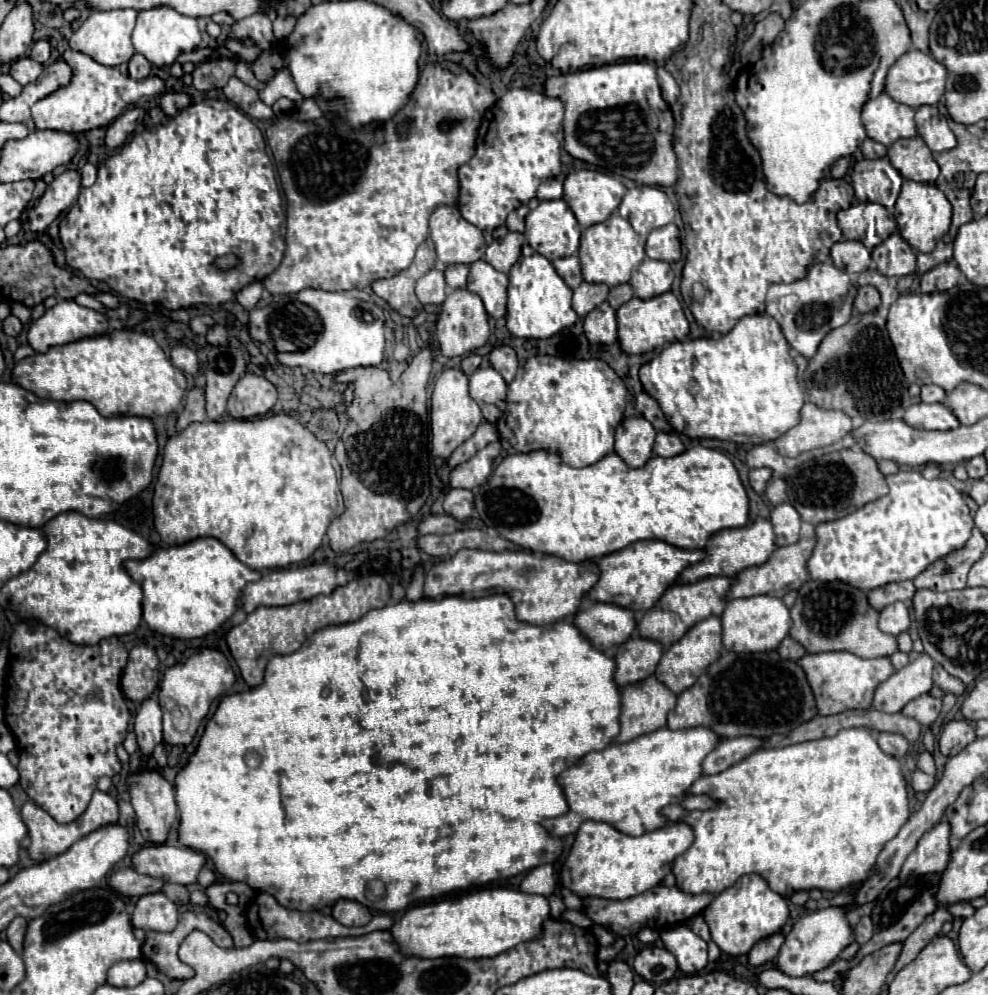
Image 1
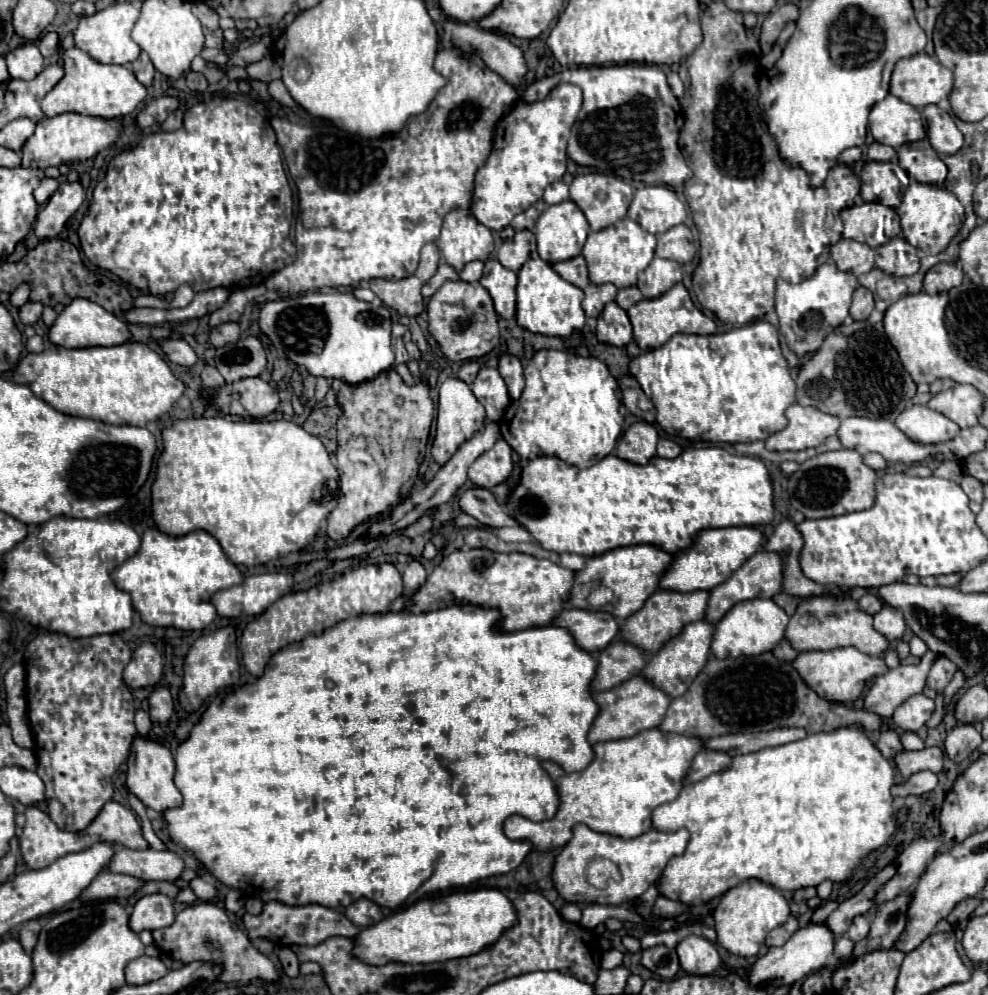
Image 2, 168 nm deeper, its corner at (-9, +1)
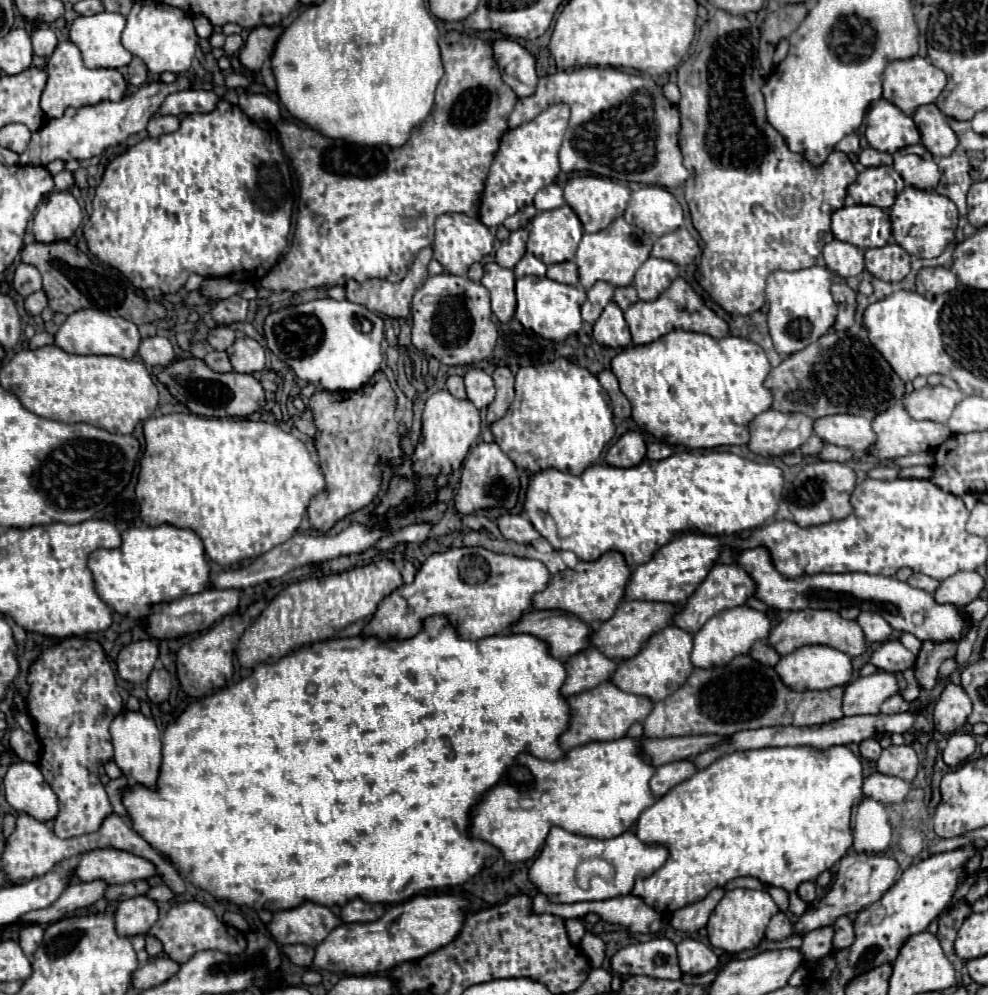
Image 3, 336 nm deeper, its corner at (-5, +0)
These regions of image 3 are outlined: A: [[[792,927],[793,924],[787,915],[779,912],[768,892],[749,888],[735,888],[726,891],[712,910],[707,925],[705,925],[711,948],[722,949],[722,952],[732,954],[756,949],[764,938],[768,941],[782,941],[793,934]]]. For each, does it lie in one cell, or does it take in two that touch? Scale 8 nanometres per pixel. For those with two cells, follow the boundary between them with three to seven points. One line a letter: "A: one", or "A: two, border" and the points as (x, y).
A: two, border (779, 912), (776, 912), (769, 919), (764, 930), (765, 937)

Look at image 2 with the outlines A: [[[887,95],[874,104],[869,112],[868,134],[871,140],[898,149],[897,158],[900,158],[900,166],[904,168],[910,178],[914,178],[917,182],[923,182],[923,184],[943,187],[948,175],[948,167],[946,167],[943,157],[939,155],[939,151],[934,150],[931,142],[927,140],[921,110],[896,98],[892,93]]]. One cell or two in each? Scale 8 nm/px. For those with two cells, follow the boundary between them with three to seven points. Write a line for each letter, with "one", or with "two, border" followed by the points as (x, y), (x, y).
A: two, border (926, 138), (923, 137), (915, 141), (905, 142), (898, 149)

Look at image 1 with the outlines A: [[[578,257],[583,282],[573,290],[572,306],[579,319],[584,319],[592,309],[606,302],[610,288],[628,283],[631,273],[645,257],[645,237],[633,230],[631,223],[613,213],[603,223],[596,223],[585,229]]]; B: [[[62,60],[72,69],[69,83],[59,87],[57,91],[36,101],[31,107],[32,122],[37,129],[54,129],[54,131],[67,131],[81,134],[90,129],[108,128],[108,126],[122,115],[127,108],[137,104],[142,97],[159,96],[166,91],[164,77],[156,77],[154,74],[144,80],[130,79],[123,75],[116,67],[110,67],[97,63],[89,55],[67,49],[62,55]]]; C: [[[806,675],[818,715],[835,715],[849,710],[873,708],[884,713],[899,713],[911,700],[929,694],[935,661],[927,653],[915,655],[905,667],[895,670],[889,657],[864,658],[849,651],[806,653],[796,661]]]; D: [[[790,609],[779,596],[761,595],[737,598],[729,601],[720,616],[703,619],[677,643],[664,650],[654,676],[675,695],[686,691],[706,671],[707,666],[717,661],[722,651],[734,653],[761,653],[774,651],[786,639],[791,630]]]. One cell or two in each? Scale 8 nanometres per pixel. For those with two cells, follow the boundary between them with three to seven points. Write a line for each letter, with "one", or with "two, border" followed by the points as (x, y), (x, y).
A: two, border (583, 280), (587, 282), (602, 282), (610, 287)
B: one
C: two, border (895, 670), (893, 674), (885, 678), (874, 689), (871, 701), (872, 707)
D: two, border (720, 616), (721, 647), (723, 650)

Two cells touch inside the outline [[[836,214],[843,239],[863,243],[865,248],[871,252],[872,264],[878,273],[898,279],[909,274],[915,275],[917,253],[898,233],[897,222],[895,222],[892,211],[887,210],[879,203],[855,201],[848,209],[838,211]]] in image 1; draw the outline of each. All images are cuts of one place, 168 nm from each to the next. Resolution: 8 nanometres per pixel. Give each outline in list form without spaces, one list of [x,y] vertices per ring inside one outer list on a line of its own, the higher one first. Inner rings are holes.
[[[855,201],[848,209],[836,214],[843,239],[860,241],[869,251],[898,232],[892,211],[879,203]]]
[[[900,233],[891,234],[870,252],[873,267],[881,275],[898,279],[915,275],[917,253],[902,239]]]

